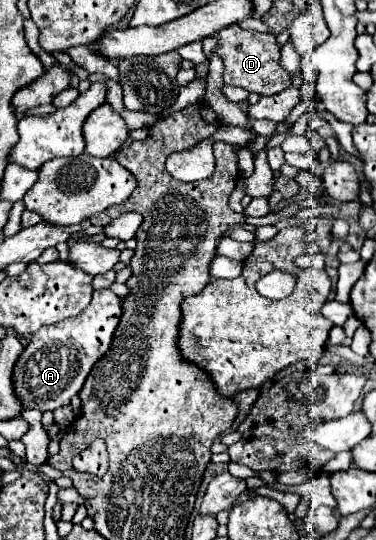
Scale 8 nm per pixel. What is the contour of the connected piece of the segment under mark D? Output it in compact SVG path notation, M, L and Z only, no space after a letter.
M228 26L218 32L216 54L224 62L224 82L240 86L246 92L256 92L260 96L272 96L290 86L292 76L280 66L280 46L274 34L260 34L254 30L244 30L240 26Z

